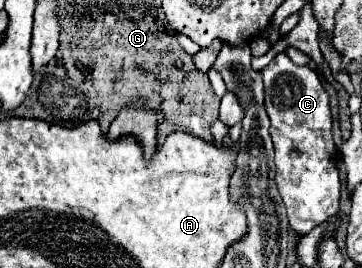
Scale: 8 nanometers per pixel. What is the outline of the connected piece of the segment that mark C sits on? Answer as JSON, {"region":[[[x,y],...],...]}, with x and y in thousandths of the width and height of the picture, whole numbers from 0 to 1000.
{"region":[[[768,198],[718,272],[729,302],[729,392],[751,459],[746,504],[762,556],[762,690],[796,780],[801,847],[845,877],[934,787],[939,743],[906,347],[862,250],[812,243],[790,198]]]}

